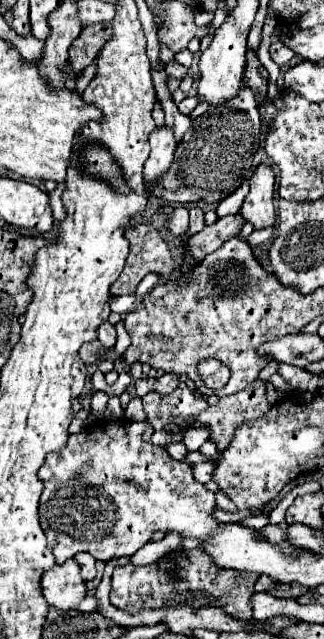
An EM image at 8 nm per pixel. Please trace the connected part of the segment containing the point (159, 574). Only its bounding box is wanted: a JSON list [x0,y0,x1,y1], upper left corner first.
[110,549,256,619]

